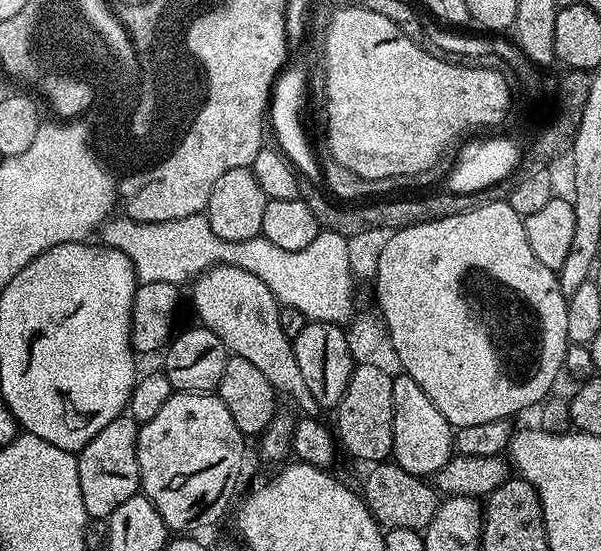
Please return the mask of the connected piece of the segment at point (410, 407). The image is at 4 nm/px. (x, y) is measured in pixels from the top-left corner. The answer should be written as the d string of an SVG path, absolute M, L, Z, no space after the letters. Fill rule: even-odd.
M404 372L394 378L392 384L392 400L394 401L394 453L393 461L398 463L404 472L419 476L433 476L437 470L455 453L454 435L450 422L428 400L424 388L412 380Z

